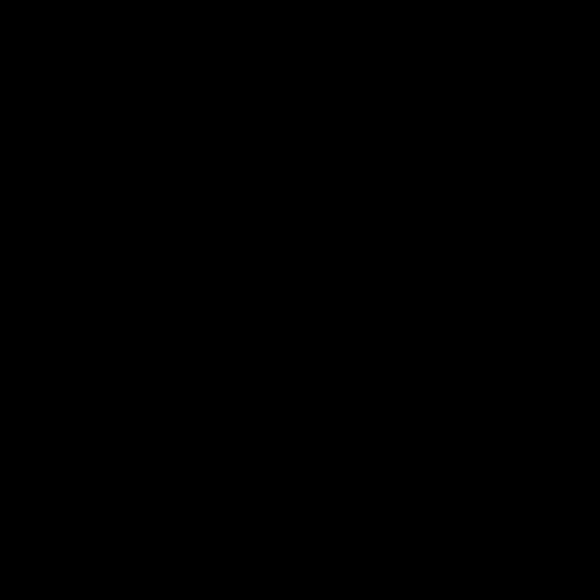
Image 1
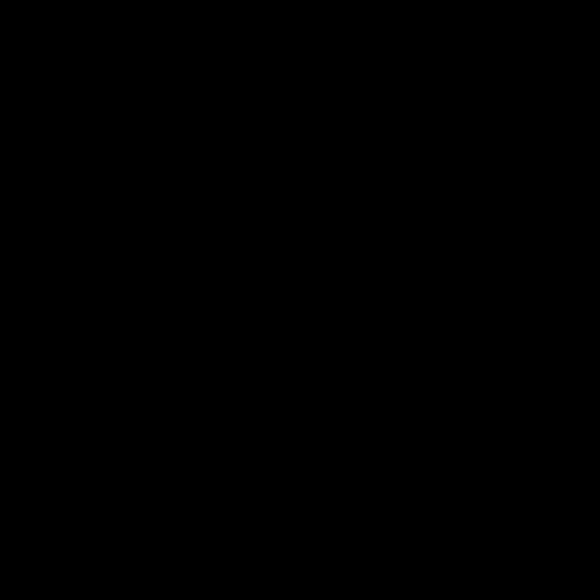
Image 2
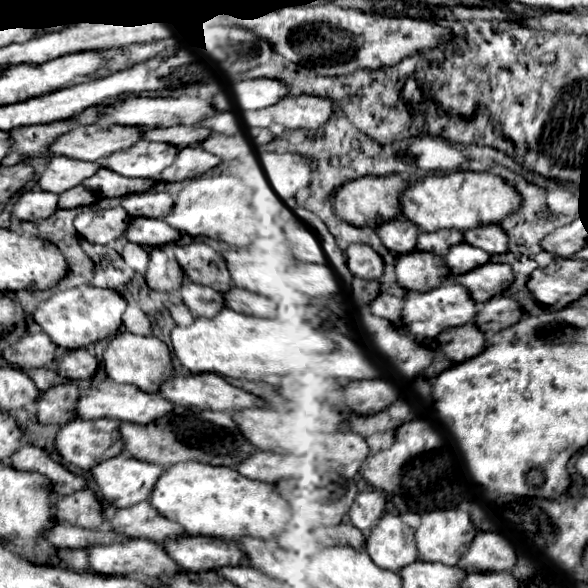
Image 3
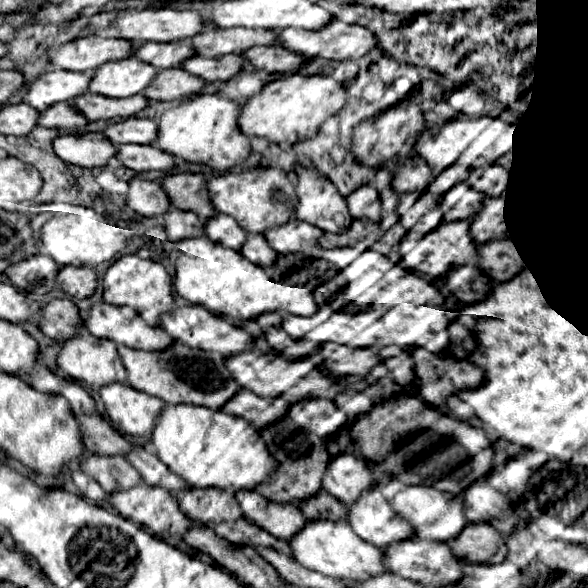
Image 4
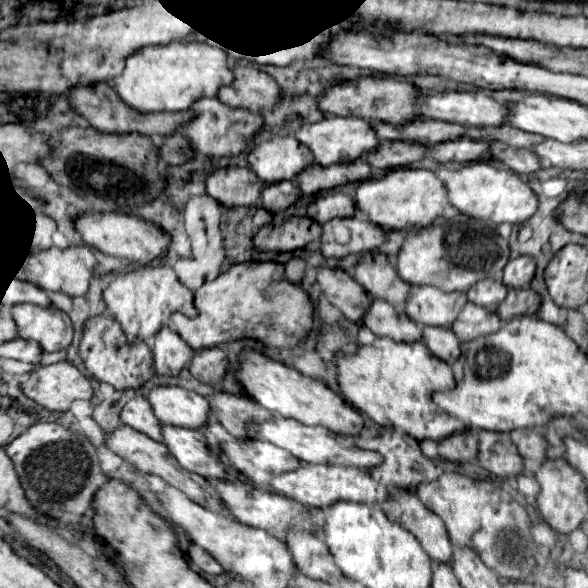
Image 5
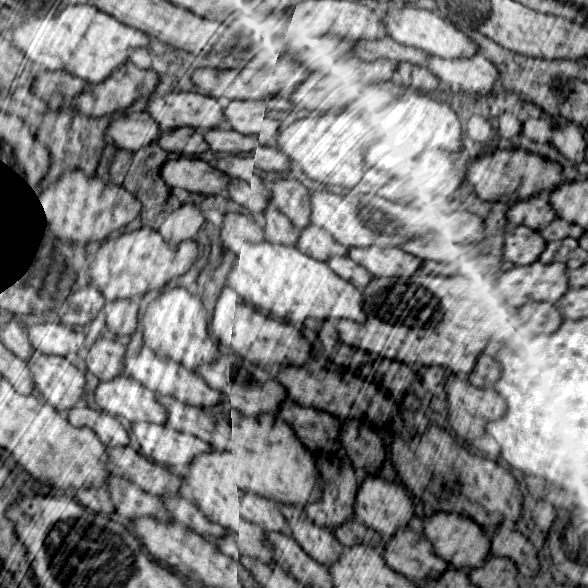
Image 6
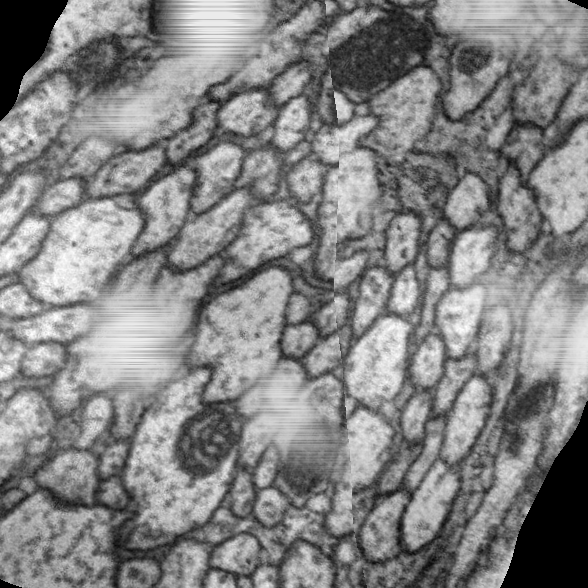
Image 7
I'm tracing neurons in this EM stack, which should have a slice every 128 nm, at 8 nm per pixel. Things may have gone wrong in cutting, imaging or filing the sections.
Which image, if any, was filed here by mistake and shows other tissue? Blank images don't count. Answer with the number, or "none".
none

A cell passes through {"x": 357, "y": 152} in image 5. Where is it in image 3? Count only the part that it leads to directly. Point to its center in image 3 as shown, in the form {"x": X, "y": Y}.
{"x": 143, "y": 159}

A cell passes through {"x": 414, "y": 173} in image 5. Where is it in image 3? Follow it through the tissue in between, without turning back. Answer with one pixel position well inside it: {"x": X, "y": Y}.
{"x": 215, "y": 207}

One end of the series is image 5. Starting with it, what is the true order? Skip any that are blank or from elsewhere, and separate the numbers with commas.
5, 7, 6, 4, 3

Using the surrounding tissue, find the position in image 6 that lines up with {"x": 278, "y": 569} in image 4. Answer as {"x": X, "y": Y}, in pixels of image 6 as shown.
{"x": 294, "y": 578}

